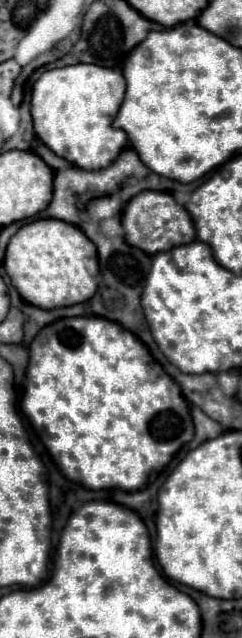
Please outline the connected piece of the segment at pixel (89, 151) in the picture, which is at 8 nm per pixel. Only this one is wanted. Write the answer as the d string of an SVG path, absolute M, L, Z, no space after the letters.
M75 64L45 70L33 86L31 116L41 142L83 170L107 168L127 146L127 134L113 126L113 118L125 98L125 78L119 70L93 64Z

